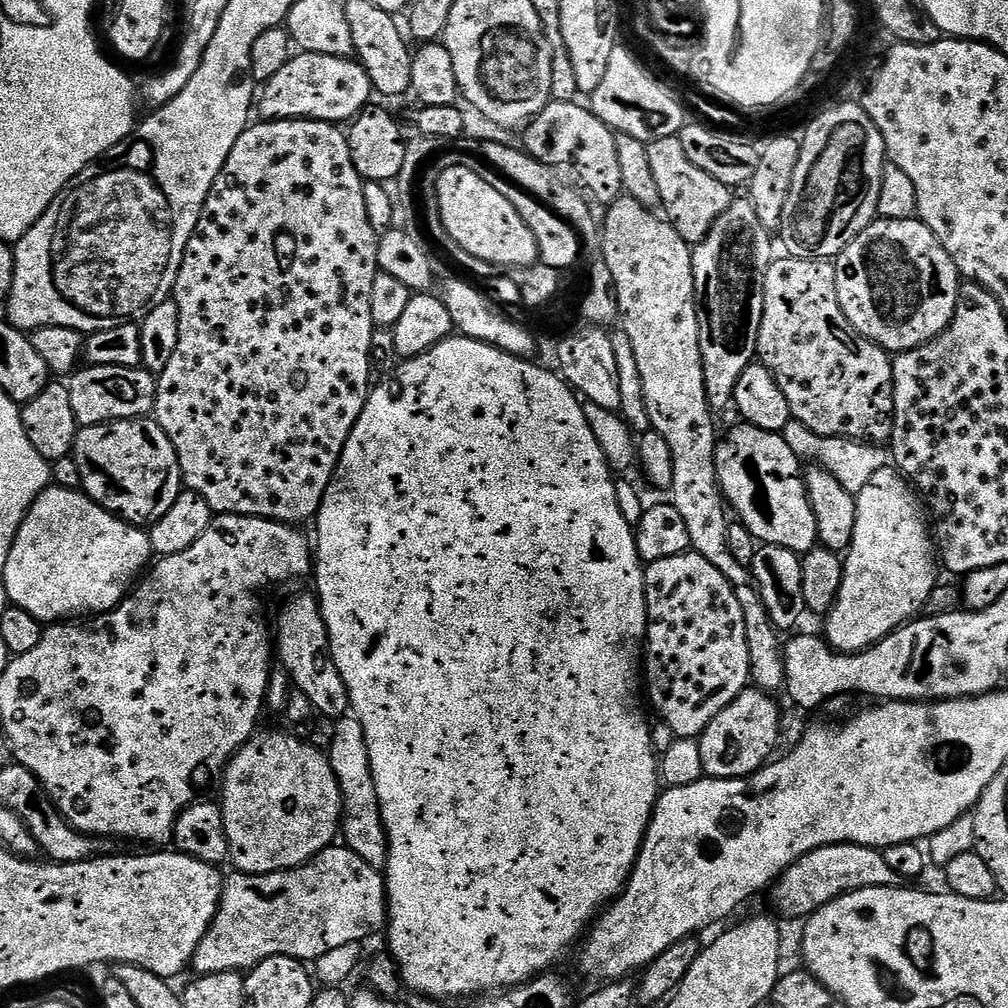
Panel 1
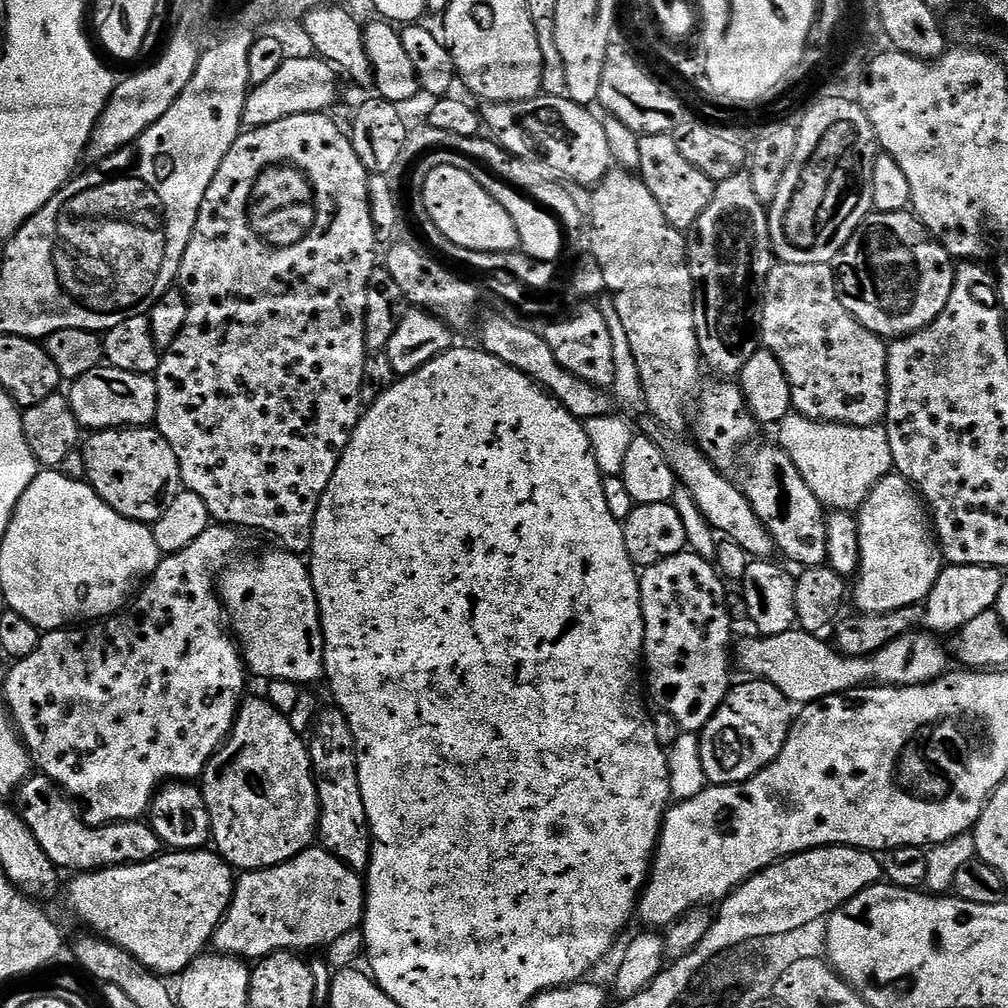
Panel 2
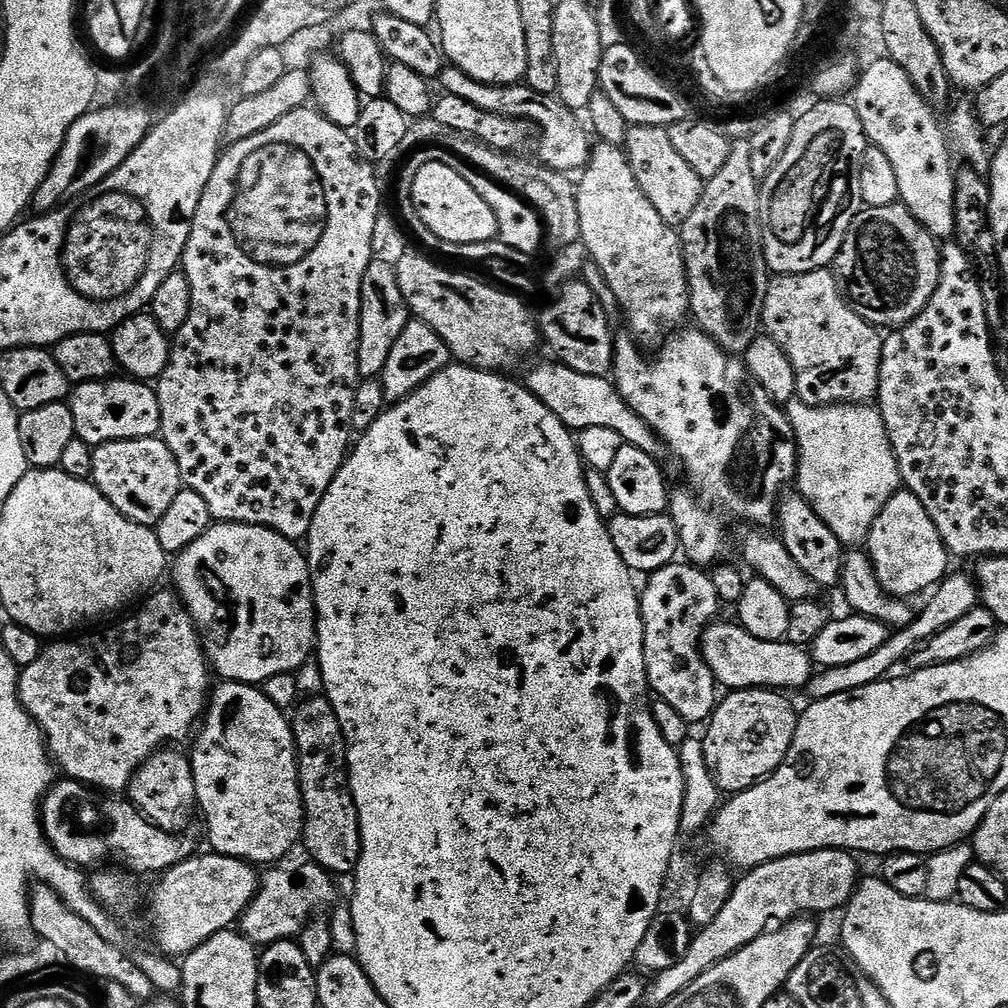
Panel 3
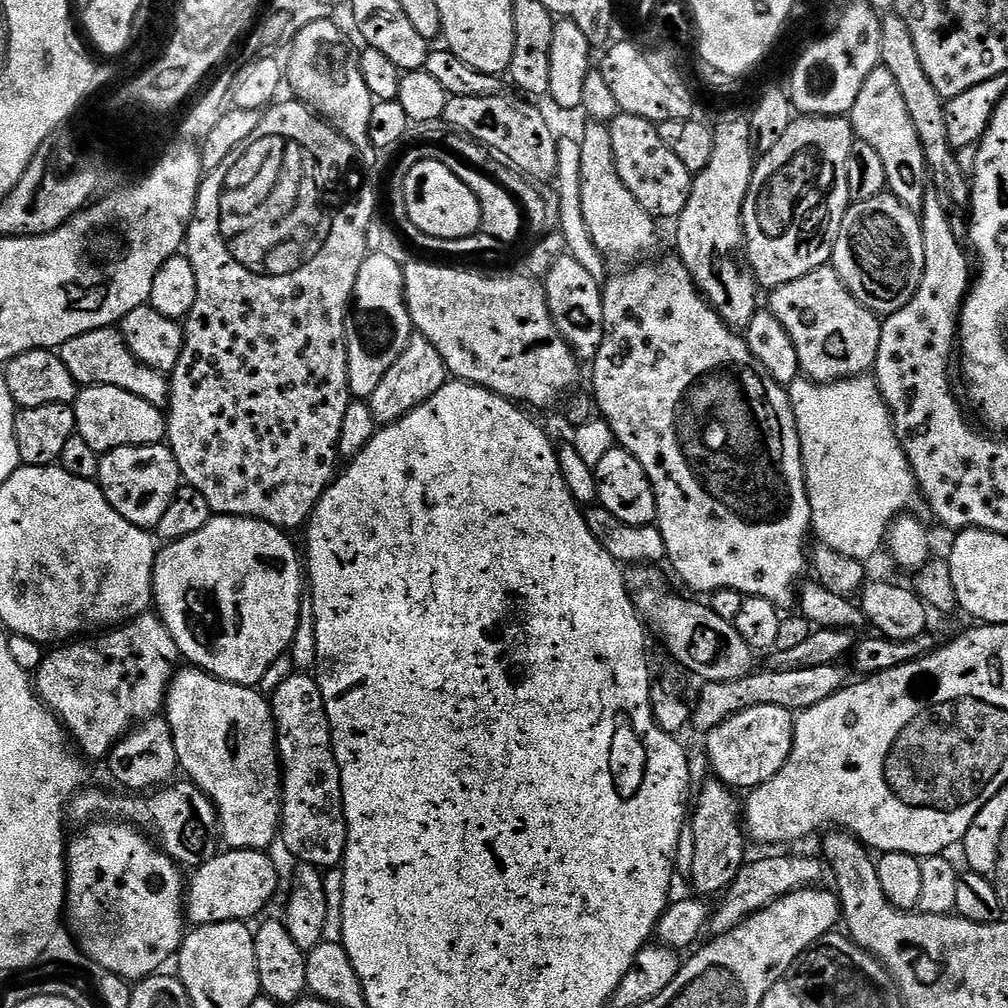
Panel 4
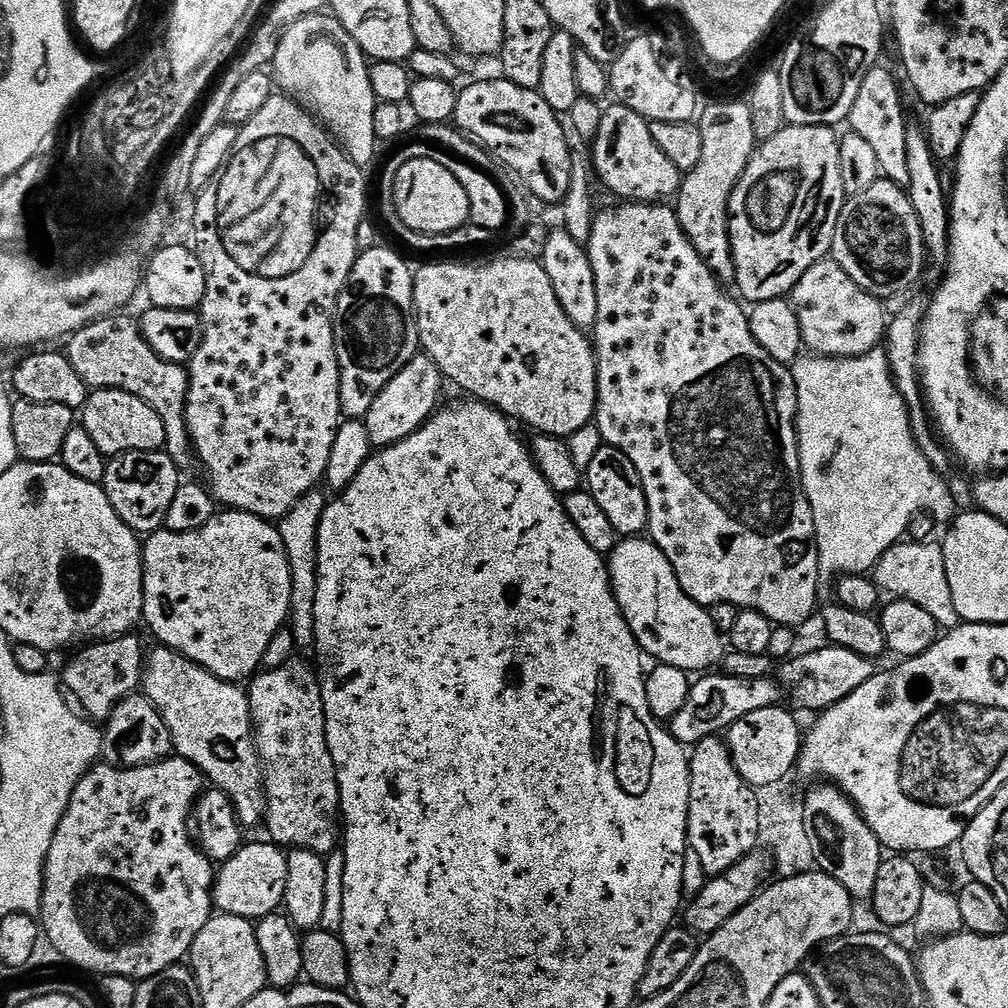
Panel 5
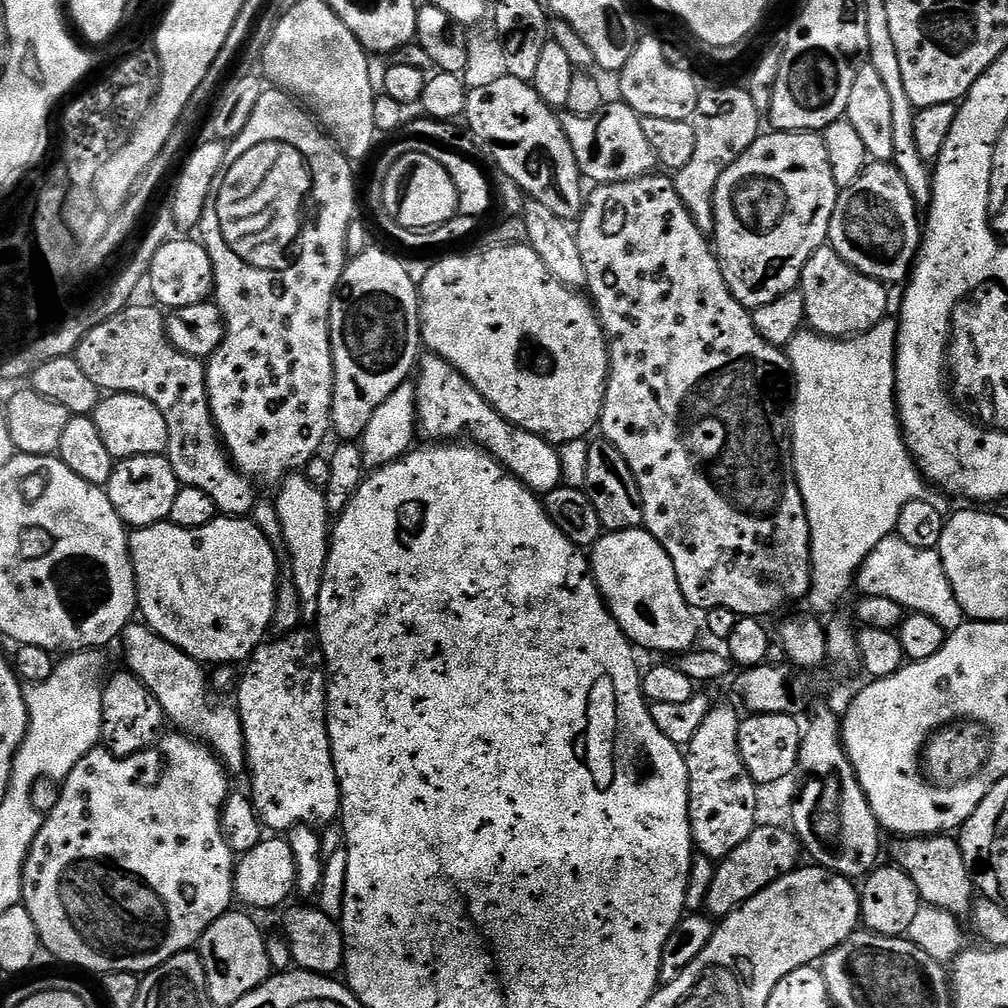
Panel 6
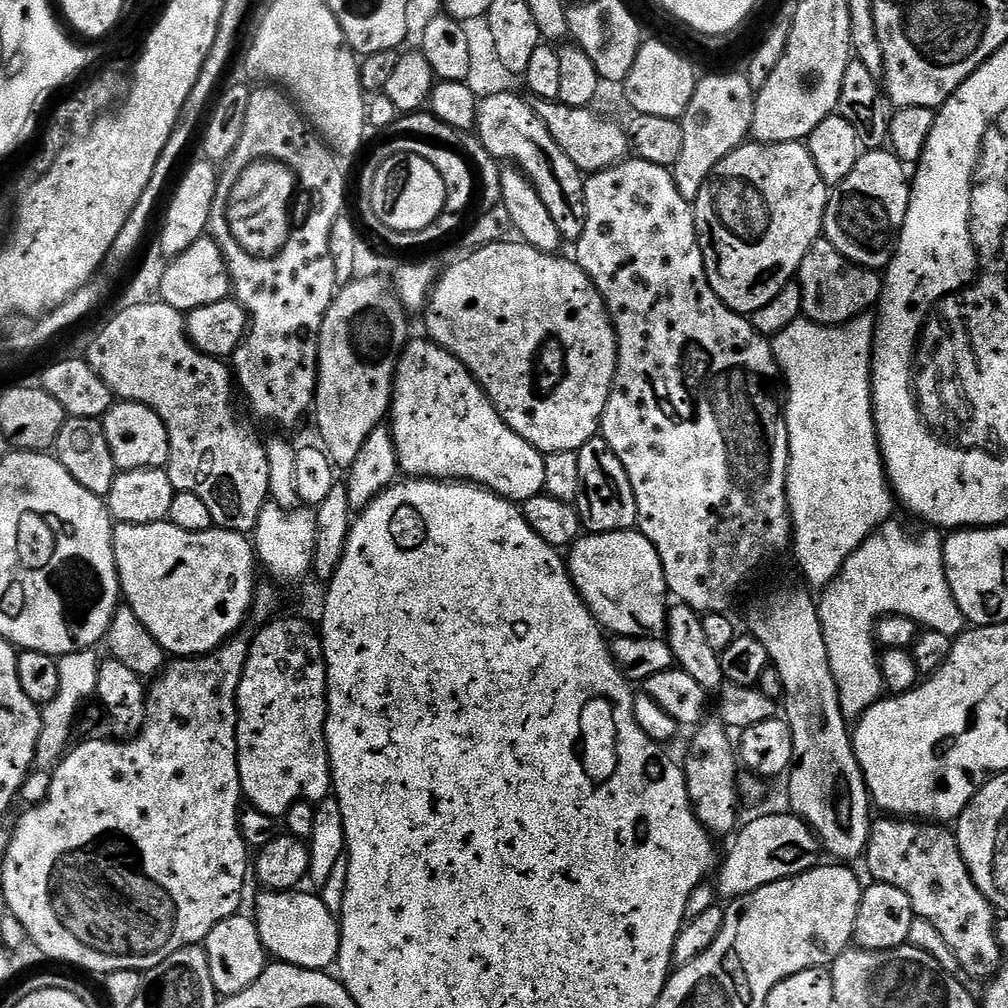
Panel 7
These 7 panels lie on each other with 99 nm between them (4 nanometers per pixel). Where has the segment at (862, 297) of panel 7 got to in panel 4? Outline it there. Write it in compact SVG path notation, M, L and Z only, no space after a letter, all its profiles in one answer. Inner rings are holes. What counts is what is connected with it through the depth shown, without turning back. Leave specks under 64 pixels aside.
M825 266L794 282L786 282L771 289L770 296L772 296L770 311L774 314L774 318L778 318L778 322L782 322L782 326L786 326L786 334L790 334L794 350L798 350L801 373L807 379L817 382L847 380L849 376L863 376L875 369L881 317L852 297L835 268Z

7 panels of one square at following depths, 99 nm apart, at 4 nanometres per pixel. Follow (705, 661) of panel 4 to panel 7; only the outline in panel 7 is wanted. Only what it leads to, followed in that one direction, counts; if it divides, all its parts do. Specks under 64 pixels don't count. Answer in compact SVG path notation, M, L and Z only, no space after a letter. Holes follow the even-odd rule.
M639 530L581 535L580 539L571 545L566 563L578 594L586 602L601 628L616 636L659 637L665 631L666 605L670 600L668 583L664 577L662 562L658 558L658 550L654 550L652 543Z

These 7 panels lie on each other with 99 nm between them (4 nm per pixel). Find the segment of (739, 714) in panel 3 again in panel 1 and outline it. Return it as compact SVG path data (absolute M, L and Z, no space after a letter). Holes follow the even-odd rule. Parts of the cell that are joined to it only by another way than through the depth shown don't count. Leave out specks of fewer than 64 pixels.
M749 686L706 725L698 739L702 766L709 777L717 780L747 778L773 759L776 739L780 736L780 708L773 697Z

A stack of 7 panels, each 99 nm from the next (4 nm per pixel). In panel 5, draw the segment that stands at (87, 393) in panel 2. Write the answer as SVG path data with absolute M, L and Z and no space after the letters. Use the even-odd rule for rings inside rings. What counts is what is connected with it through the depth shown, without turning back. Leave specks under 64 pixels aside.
M102 388L93 391L82 409L82 427L90 438L94 438L94 446L98 446L106 458L127 452L158 452L166 442L166 426L162 426L158 410L123 390Z

